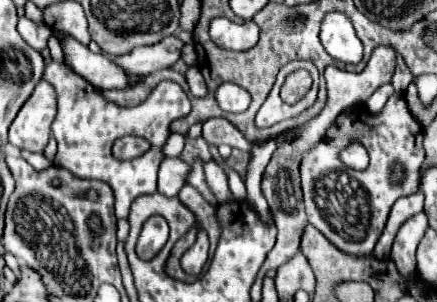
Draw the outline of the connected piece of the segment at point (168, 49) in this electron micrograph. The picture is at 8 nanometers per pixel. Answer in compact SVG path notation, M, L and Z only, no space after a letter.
M171 35L169 39L163 39L155 45L137 47L137 51L117 57L113 63L117 63L117 67L121 67L127 75L149 75L171 67L179 59L181 47L183 43Z

